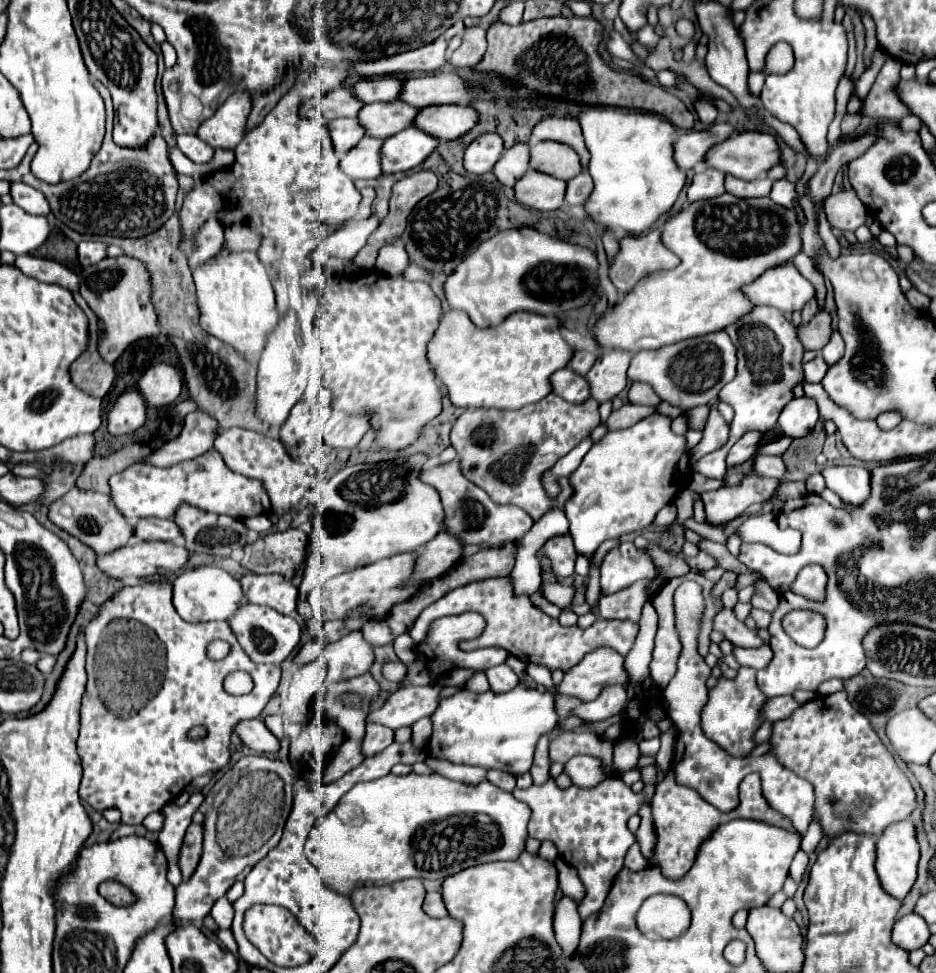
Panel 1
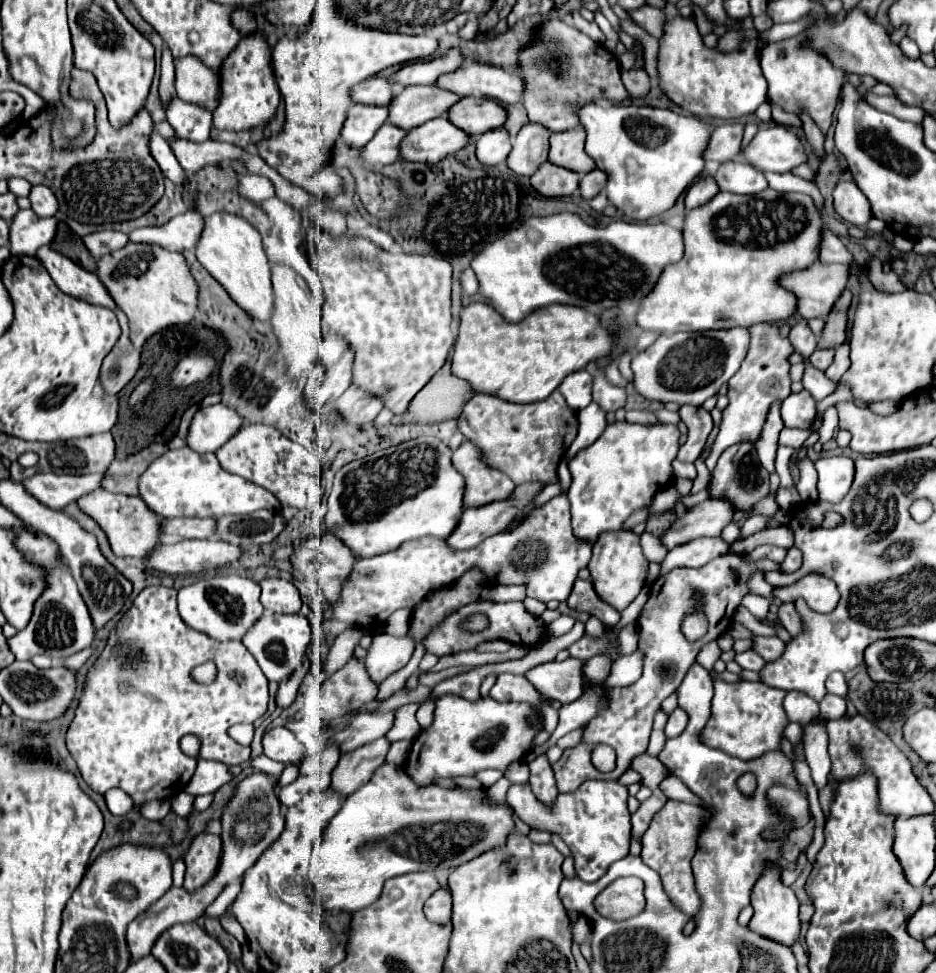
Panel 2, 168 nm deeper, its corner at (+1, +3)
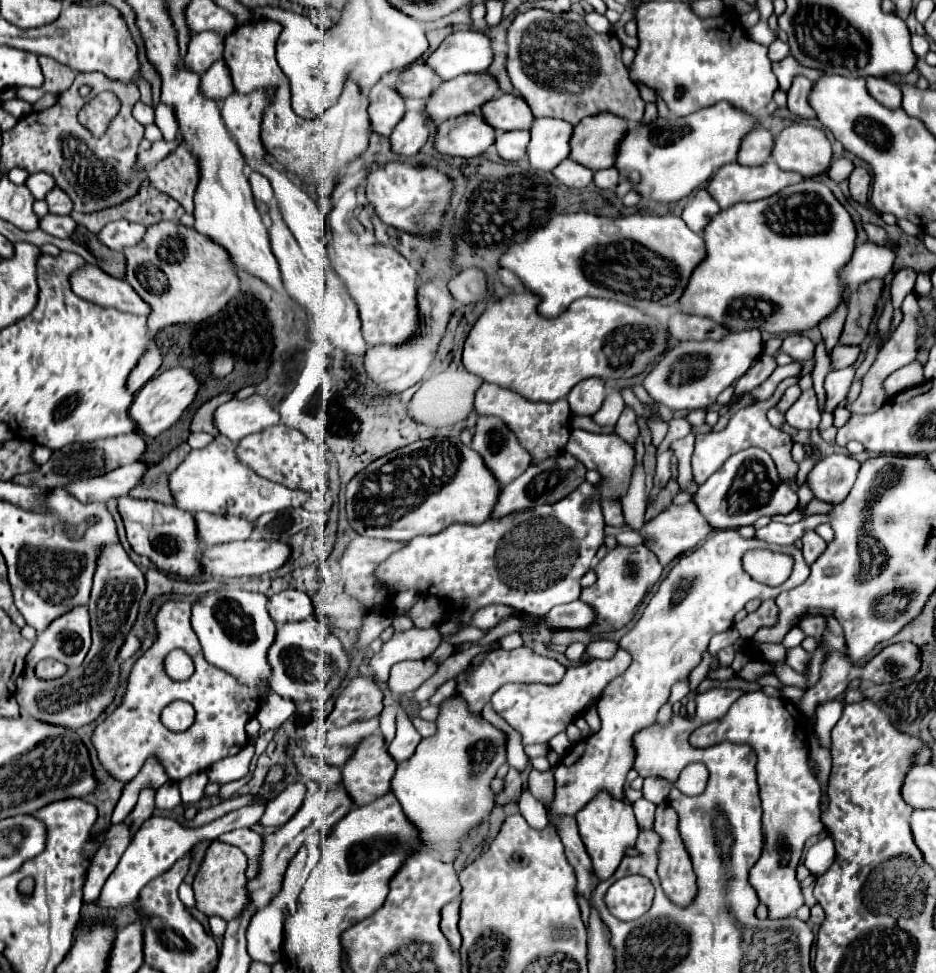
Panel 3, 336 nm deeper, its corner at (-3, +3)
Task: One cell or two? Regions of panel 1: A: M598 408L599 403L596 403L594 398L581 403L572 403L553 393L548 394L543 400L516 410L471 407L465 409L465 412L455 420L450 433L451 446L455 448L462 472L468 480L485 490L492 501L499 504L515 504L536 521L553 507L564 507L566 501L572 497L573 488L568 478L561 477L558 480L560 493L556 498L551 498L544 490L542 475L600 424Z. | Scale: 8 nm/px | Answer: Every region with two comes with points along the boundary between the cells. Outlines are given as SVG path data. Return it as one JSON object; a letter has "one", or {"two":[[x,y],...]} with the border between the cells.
{"A":"one"}

